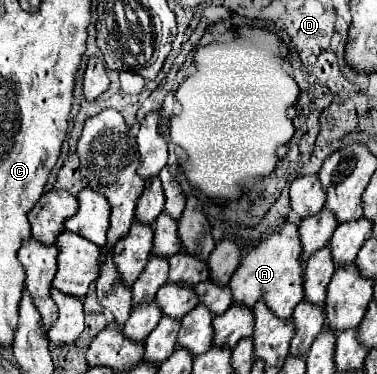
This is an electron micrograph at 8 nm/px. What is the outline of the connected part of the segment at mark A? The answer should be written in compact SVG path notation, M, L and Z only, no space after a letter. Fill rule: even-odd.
M286 222L280 230L274 230L262 238L262 242L246 254L238 270L230 280L232 296L236 304L252 308L258 300L264 300L266 306L282 320L288 320L302 296L302 242L298 234L298 224Z

